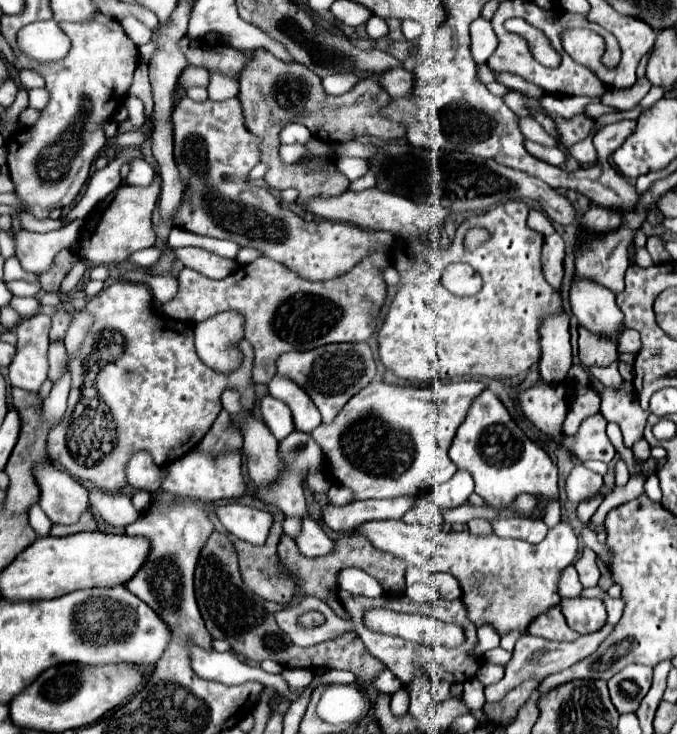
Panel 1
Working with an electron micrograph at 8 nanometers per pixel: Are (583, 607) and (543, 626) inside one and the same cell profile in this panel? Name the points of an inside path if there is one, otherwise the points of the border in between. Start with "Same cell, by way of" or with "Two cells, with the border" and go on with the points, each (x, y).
Two cells, with the border (559, 605), (561, 607), (561, 612), (563, 612), (563, 614), (565, 615), (569, 628), (572, 628), (573, 630), (575, 630), (577, 634), (580, 635)

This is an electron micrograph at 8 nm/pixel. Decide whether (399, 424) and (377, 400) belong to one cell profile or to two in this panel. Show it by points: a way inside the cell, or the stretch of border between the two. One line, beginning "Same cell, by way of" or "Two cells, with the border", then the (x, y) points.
Same cell, by way of (386, 412)

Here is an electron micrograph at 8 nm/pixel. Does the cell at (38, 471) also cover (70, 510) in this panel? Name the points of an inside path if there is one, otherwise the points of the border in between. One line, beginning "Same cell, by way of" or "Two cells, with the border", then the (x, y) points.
Same cell, by way of (63, 485)

